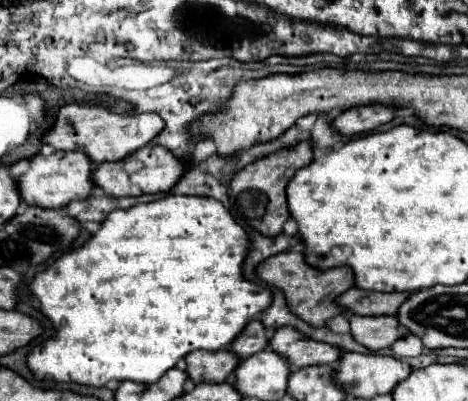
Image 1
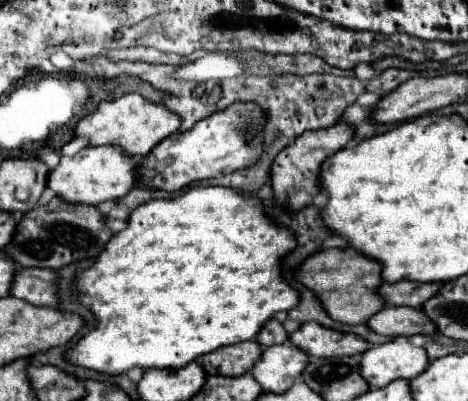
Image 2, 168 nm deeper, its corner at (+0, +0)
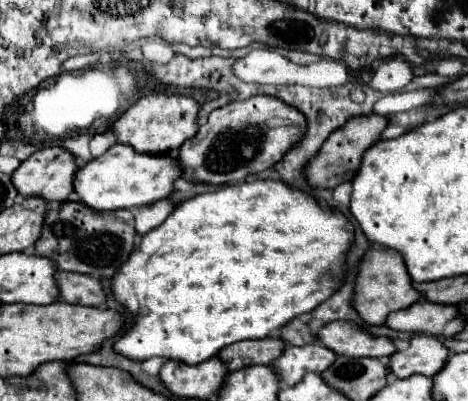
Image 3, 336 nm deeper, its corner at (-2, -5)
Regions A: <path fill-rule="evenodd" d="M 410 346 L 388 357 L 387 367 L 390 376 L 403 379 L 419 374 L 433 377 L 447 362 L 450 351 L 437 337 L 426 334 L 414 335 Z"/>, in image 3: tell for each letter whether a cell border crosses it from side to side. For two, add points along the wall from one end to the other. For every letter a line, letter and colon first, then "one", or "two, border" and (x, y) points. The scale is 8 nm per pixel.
A: one

